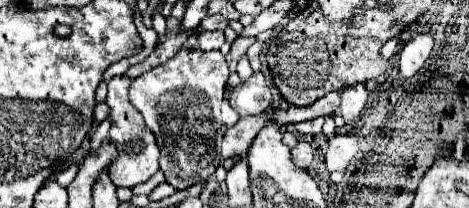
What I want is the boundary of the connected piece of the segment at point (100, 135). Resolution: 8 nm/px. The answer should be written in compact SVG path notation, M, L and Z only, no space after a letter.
M104 120L96 126L96 130L90 138L90 150L86 154L94 154L94 150L98 150L98 146L102 146L102 142L108 138L108 130L110 130L110 120Z

